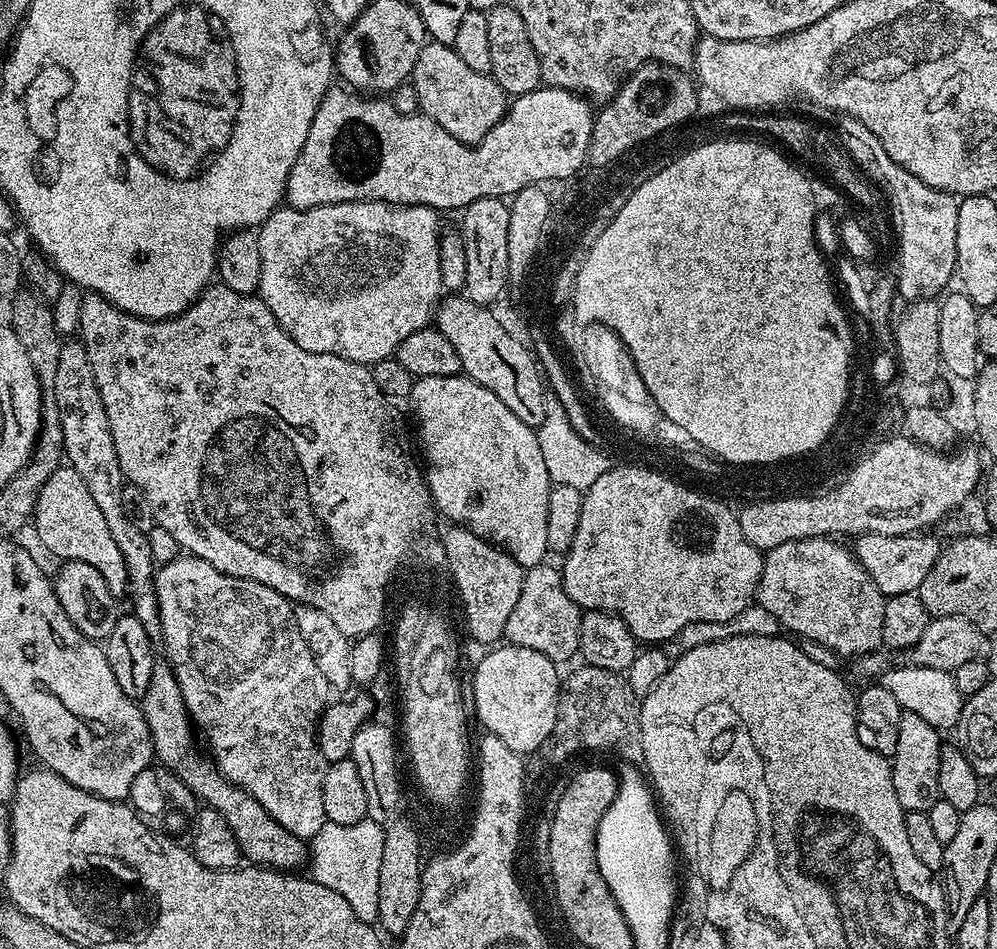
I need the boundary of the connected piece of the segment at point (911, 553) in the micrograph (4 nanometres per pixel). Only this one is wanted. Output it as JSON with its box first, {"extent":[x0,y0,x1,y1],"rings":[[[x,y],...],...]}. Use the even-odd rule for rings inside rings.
{"extent":[854,534,942,598],"rings":[[[866,534],[854,540],[854,557],[870,574],[874,586],[886,598],[894,594],[919,593],[926,574],[934,566],[934,562],[942,551],[932,534],[913,534],[910,536],[891,536],[890,534]]]}

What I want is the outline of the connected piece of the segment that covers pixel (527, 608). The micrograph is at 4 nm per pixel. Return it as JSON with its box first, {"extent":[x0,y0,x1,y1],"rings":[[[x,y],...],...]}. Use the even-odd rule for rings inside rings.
{"extent":[503,562,582,662],"rings":[[[545,562],[527,569],[522,582],[522,594],[510,618],[506,618],[503,639],[526,650],[538,650],[546,658],[557,662],[575,657],[580,650],[580,617],[582,609],[566,594],[564,574],[559,567],[551,568]]]}

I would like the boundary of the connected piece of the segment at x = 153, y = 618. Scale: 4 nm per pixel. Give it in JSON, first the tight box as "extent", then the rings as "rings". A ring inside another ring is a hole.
{"extent":[54,338,160,642],"rings":[[[68,338],[61,343],[58,370],[55,371],[54,395],[62,422],[63,455],[67,463],[74,470],[78,470],[78,474],[82,474],[82,482],[86,482],[86,490],[90,490],[98,510],[102,510],[102,518],[106,518],[106,526],[114,538],[115,545],[118,546],[118,554],[122,554],[128,579],[126,600],[132,603],[131,615],[138,618],[138,622],[153,642],[159,641],[160,603],[156,597],[154,583],[157,563],[152,557],[147,531],[141,525],[135,524],[122,510],[126,481],[122,474],[122,466],[118,466],[118,450],[114,450],[110,418],[106,418],[106,406],[102,406],[102,394],[98,394],[98,382],[94,382],[90,358],[79,339]]]}

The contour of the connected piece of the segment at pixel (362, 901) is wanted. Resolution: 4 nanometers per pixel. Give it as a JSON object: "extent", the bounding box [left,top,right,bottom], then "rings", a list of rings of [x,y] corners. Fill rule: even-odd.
{"extent":[310,818,385,925],"rings":[[[366,818],[362,822],[354,822],[354,826],[326,822],[310,841],[311,879],[334,890],[334,894],[342,894],[350,910],[354,910],[362,922],[371,925],[375,925],[379,918],[378,878],[381,873],[384,834],[385,829],[381,825]]]}

